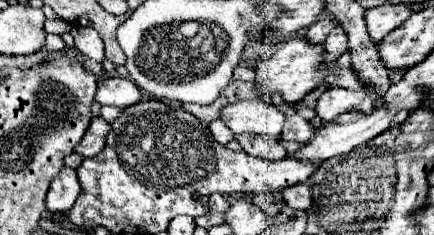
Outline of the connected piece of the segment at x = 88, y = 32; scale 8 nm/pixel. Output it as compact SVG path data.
M73 27L70 34L74 36L74 48L84 56L100 62L104 60L104 42L97 32L88 27Z

